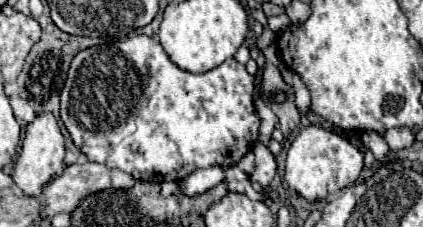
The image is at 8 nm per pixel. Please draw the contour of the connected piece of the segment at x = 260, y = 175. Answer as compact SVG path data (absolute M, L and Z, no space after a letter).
M255 146L253 154L255 154L255 170L251 174L251 180L259 183L271 183L275 176L275 168L277 168L273 154L265 146Z

